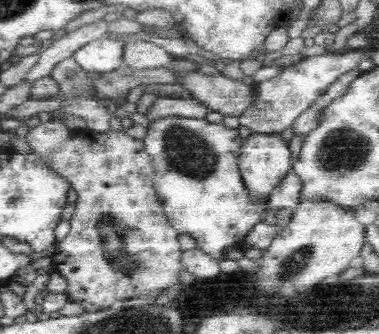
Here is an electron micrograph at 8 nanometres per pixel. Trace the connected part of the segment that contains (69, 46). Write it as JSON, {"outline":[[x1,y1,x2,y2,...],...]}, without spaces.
{"outline":[[100,19,95,23,65,34,60,39,52,42,47,49,39,53,40,58,37,63,24,73,20,83,32,88,40,79,49,77,52,69,58,63,72,57,74,52,78,51,78,48,91,41,106,37,106,29,108,29,108,23]]}

